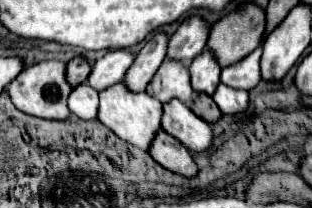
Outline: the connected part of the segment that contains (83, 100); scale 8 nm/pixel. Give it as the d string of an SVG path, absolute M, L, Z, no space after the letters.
M81 83L69 95L69 111L85 121L95 119L97 117L97 101L99 101L97 91L93 87L89 87L87 83Z

